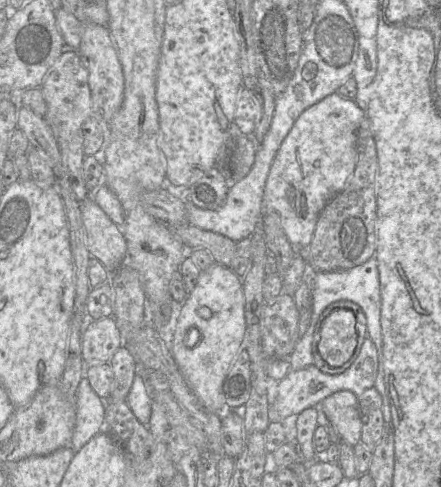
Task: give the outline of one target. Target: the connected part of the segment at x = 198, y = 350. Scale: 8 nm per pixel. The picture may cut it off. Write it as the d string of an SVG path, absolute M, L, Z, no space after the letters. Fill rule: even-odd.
M214 263L200 272L195 288L182 303L175 331L171 334L170 347L171 354L189 387L209 412L221 413L230 410L225 404L223 382L235 357L245 347L245 332L245 299L242 279L231 268ZM201 307L208 307L211 310L212 316L209 319L203 319L197 314L197 310Z

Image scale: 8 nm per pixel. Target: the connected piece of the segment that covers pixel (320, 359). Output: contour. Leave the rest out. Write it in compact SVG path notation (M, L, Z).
M337 309L322 322L317 322L312 342L313 365L321 372L338 375L349 368L348 360L357 345L356 318L349 309Z

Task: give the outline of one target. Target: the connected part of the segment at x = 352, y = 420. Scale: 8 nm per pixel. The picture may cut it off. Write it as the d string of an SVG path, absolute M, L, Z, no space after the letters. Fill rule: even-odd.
M342 390L326 397L319 409L340 436L342 443L354 447L361 443L362 422L358 397L351 391Z

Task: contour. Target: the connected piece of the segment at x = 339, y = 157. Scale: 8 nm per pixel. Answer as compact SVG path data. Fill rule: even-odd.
M336 92L307 108L283 140L269 171L263 206L279 213L295 249L307 249L320 213L350 180L357 163L357 131L365 117L355 100Z

